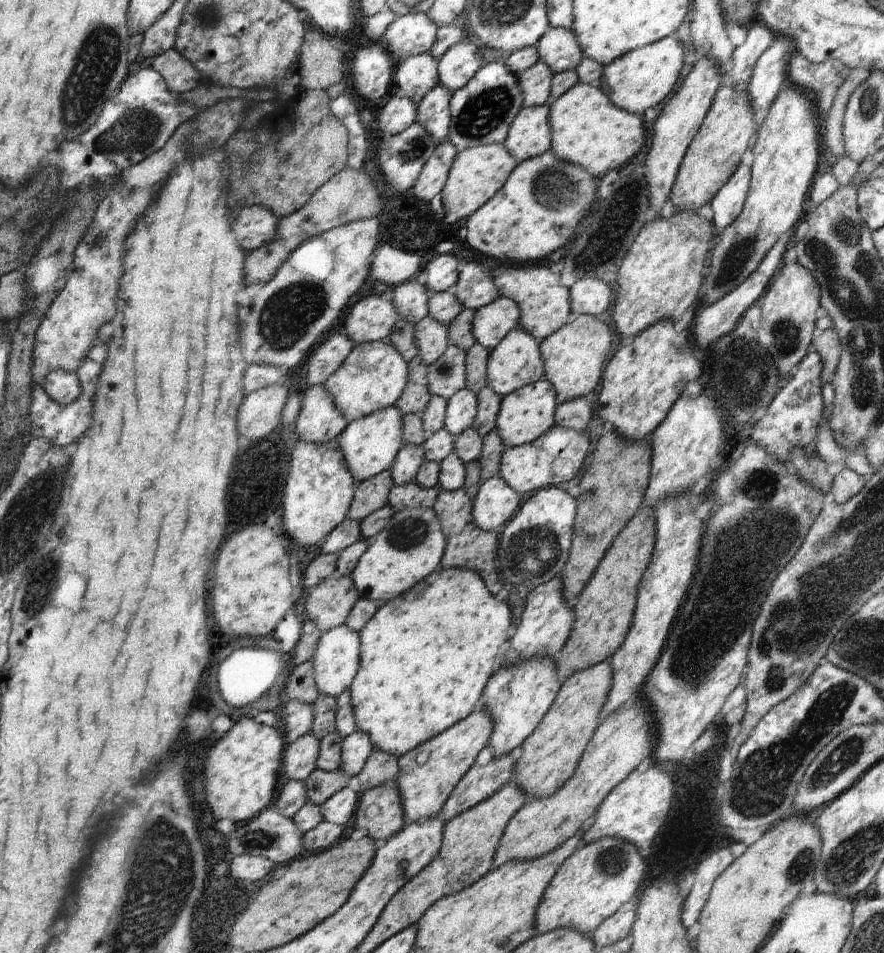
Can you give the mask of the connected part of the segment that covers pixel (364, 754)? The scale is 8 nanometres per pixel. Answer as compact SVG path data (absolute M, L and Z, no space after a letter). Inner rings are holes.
M360 730L344 737L341 742L341 768L348 776L357 775L374 749L370 737Z

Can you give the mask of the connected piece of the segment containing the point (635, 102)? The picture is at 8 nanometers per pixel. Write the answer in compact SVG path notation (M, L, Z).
M670 35L658 42L634 49L603 66L600 89L610 102L630 114L641 116L646 108L654 108L672 94L684 64L683 44Z

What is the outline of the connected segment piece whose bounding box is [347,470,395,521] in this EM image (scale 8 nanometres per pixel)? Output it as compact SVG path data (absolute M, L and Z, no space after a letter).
M389 470L357 483L347 517L361 521L369 514L386 506L389 492L394 485Z

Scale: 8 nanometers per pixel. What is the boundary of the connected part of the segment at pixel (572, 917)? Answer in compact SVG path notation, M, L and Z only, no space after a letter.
M616 837L597 839L576 849L547 884L536 909L535 935L556 929L572 929L583 935L592 934L618 908L635 898L644 871L644 858L638 849Z

